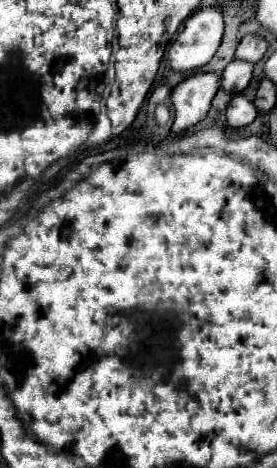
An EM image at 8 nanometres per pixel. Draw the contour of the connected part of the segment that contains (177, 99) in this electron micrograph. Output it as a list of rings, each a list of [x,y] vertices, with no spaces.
[[[193,73],[183,79],[171,93],[171,103],[175,107],[175,121],[171,131],[181,133],[195,123],[199,123],[211,105],[219,89],[221,77],[217,73]]]

